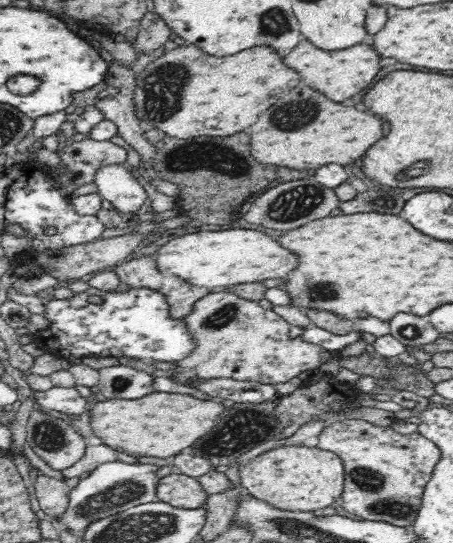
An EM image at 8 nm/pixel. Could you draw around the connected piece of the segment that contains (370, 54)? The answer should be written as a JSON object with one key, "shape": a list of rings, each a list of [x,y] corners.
{"shape":[[[301,40],[287,55],[282,57],[282,62],[299,74],[300,85],[311,87],[323,93],[327,99],[339,103],[341,99],[349,99],[371,85],[375,75],[381,68],[380,55],[371,46],[370,42],[343,49],[343,51],[323,51],[309,41]]]}

